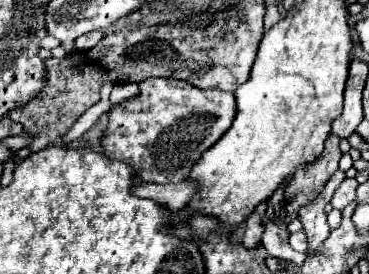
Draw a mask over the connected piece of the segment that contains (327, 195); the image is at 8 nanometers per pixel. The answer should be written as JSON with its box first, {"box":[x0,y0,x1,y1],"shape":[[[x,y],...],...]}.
{"box":[300,171,344,251],"shape":[[[336,171],[334,177],[330,177],[330,181],[326,181],[322,193],[318,193],[318,197],[314,197],[314,201],[306,201],[306,205],[302,205],[300,209],[300,221],[304,227],[304,233],[308,235],[308,251],[318,249],[322,245],[322,241],[328,239],[330,227],[326,221],[326,203],[332,199],[336,187],[344,181],[344,171]]]}

